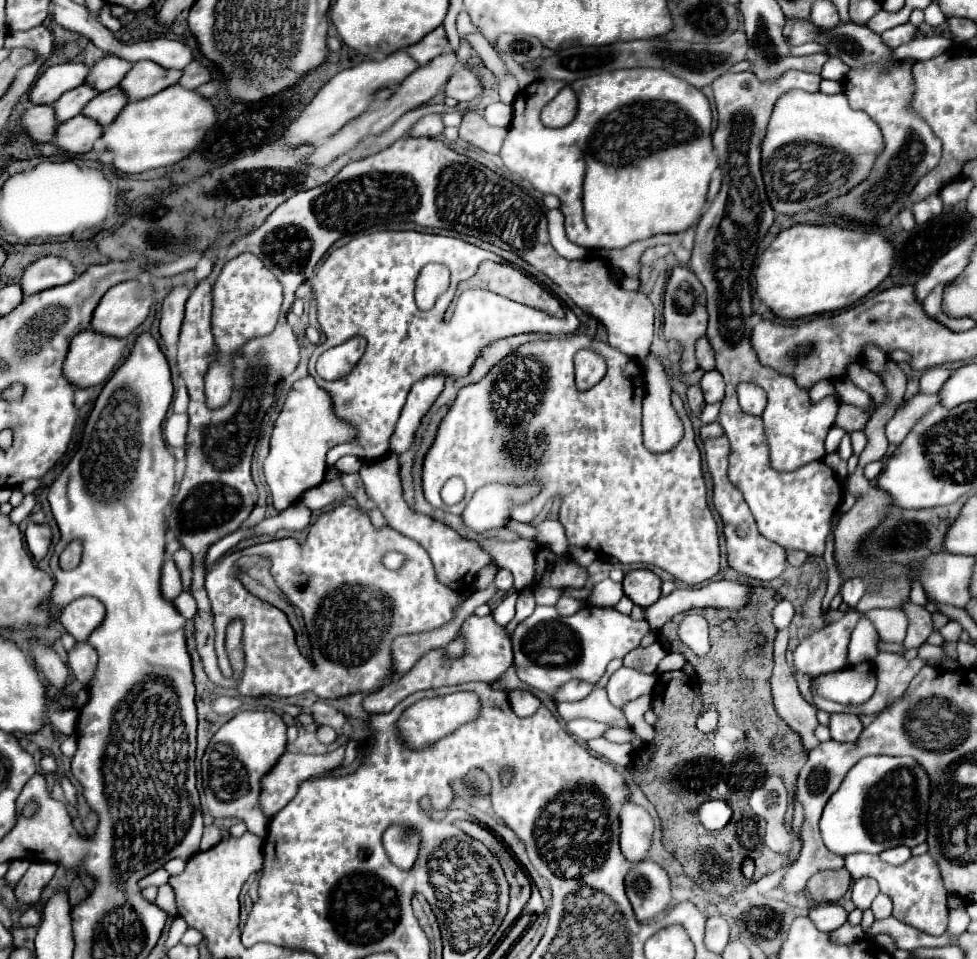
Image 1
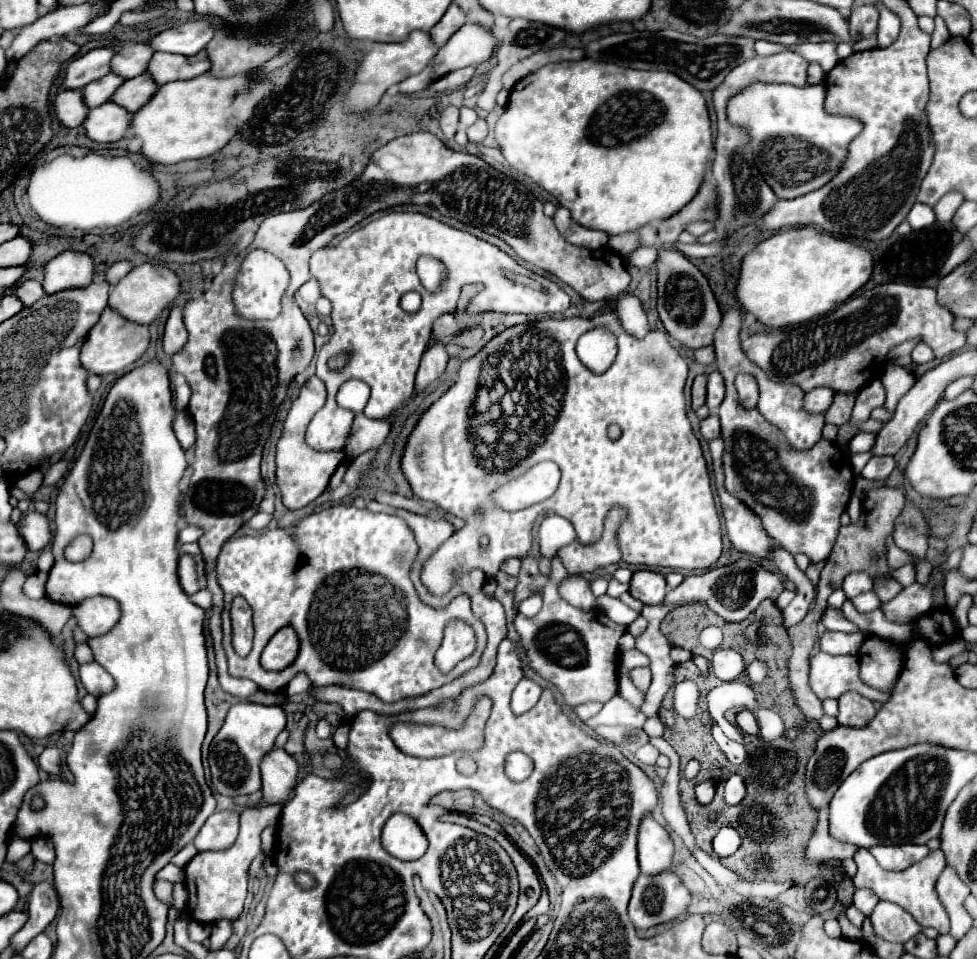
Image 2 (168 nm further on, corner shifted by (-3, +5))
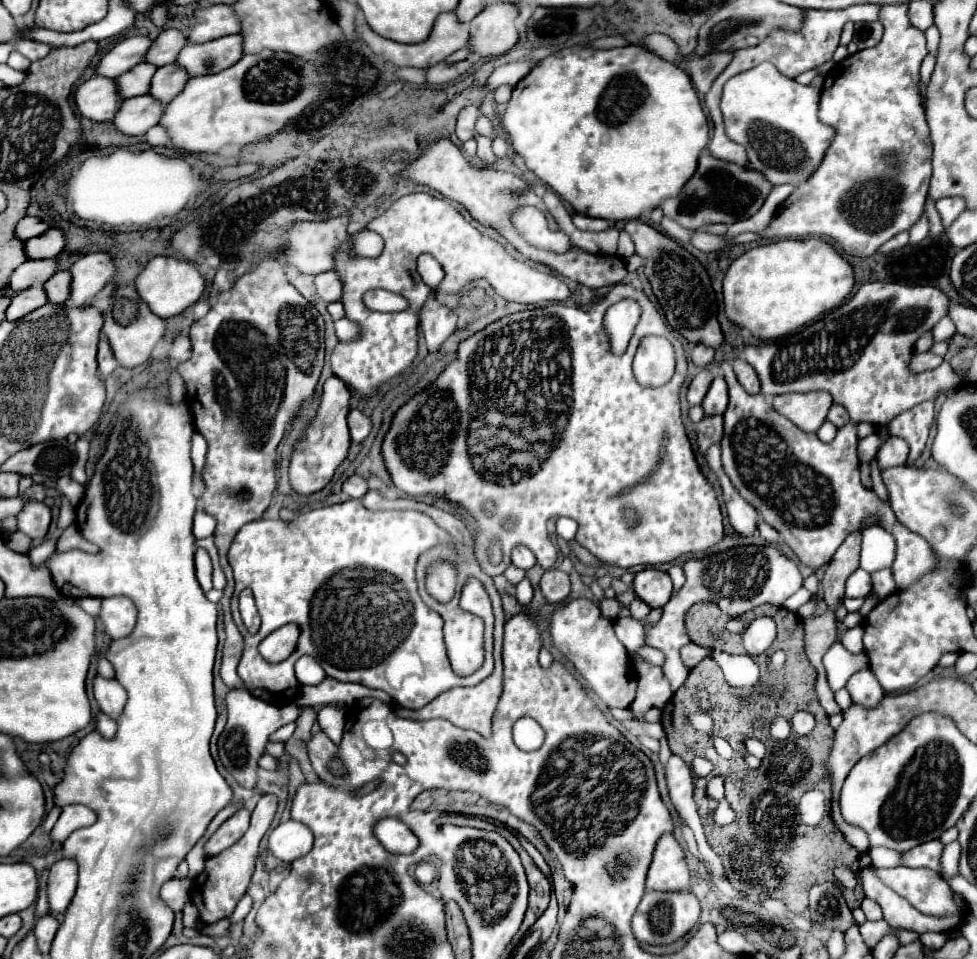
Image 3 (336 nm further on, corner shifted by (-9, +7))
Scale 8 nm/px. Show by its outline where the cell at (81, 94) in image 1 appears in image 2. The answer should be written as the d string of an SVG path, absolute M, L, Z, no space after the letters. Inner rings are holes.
M108 73L102 79L96 79L92 83L88 83L82 91L84 91L84 103L88 103L88 107L98 107L100 103L110 101L110 97L116 93L116 89L124 83L124 77L116 75L116 73Z

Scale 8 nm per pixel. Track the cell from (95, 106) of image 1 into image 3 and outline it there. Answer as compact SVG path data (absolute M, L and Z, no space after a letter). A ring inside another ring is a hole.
M164 65L154 73L148 95L158 99L162 105L166 105L184 89L188 79L190 75L178 65Z

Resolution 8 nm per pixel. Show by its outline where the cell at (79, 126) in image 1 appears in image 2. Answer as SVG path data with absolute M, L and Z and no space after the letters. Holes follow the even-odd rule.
M108 101L100 107L90 109L84 127L90 139L110 143L120 141L126 135L126 131L130 129L130 121L132 115L124 107Z

